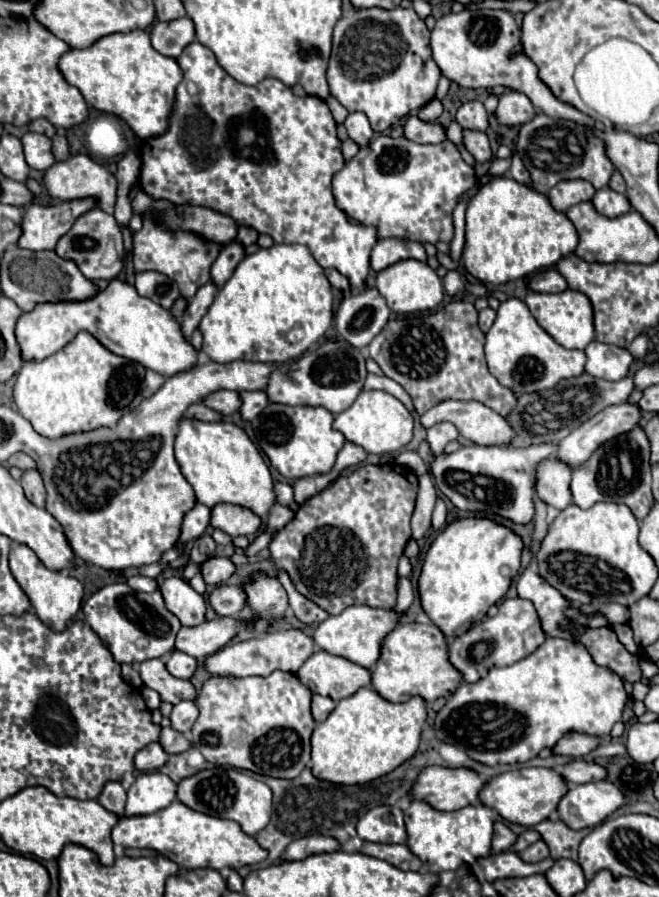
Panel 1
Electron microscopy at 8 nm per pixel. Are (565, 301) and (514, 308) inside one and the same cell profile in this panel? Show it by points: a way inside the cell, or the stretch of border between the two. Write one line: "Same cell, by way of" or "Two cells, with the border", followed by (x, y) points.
Two cells, with the border (525, 300), (529, 311), (537, 320), (537, 323), (559, 345), (562, 345), (565, 349), (584, 350)

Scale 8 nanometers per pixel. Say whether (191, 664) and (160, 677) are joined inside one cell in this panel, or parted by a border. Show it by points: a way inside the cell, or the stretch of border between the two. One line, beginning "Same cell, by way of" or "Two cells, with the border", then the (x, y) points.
Two cells, with the border (166, 659), (166, 666), (171, 675), (174, 675), (179, 679), (191, 680)

